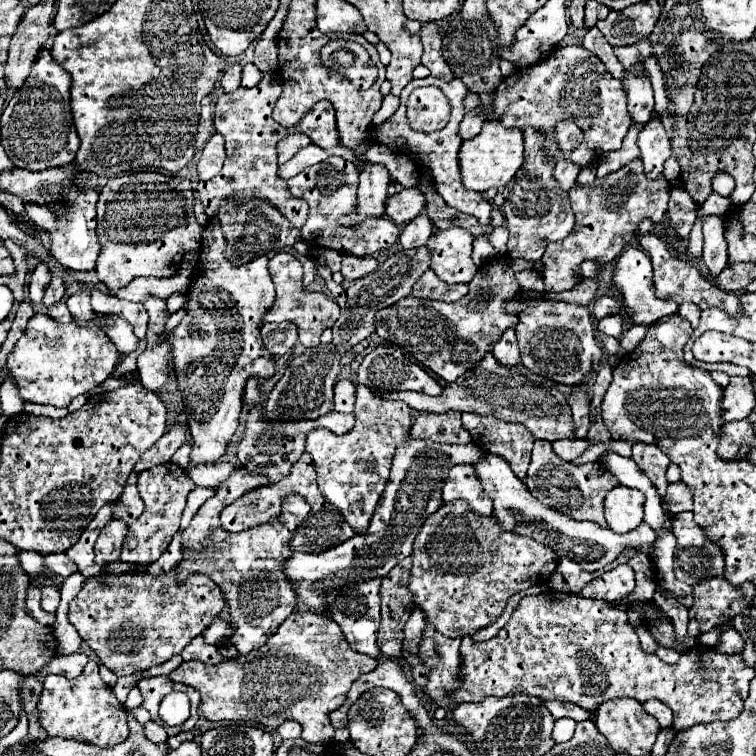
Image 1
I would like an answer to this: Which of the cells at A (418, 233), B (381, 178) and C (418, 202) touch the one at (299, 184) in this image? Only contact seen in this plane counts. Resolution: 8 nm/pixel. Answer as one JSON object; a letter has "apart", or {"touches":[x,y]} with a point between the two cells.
{"A":{"touches":[399,235]},"B":{"touches":[353,210]},"C":{"touches":[392,221]}}

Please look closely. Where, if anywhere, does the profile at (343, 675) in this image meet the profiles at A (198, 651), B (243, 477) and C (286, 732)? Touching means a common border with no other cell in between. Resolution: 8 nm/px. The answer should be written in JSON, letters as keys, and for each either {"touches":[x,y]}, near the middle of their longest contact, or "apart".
{"A":{"touches":[205,662]},"B":{"touches":[268,638]},"C":{"touches":[294,721]}}

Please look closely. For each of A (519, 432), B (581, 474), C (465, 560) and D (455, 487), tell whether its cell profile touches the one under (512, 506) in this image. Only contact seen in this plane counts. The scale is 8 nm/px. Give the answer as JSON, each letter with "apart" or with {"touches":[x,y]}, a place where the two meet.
{"A":{"touches":[508,463]},"B":{"touches":[561,511]},"C":{"touches":[528,536]},"D":{"touches":[482,484]}}

